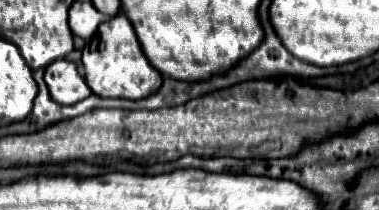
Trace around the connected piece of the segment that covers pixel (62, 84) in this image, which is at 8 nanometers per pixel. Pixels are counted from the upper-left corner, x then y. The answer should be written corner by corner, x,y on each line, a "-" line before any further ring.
58,60
58,62
50,64
46,68
44,80
48,84
52,100
62,106
82,102
84,98
88,98
92,94
92,90
80,78
76,64
68,62
68,60

